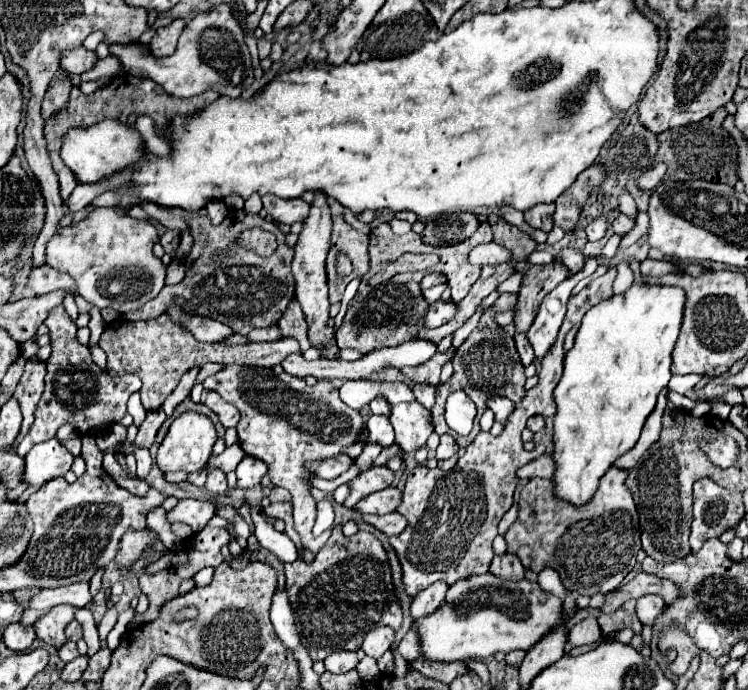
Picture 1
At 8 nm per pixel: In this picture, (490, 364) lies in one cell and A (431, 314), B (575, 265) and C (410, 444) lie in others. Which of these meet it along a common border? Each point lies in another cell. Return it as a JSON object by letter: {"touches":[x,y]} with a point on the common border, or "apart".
{"A":"apart","B":"apart","C":{"touches":[431,420]}}

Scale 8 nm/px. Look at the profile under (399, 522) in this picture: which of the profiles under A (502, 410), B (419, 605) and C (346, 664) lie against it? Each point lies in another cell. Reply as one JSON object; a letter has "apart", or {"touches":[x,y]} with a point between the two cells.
{"A":"apart","B":"apart","C":"apart"}

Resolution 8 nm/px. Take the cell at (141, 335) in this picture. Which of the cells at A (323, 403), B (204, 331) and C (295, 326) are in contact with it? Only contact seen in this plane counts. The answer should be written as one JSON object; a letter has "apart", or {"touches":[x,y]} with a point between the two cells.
{"A":{"touches":[247,365]},"B":{"touches":[191,332]},"C":{"touches":[296,340]}}

